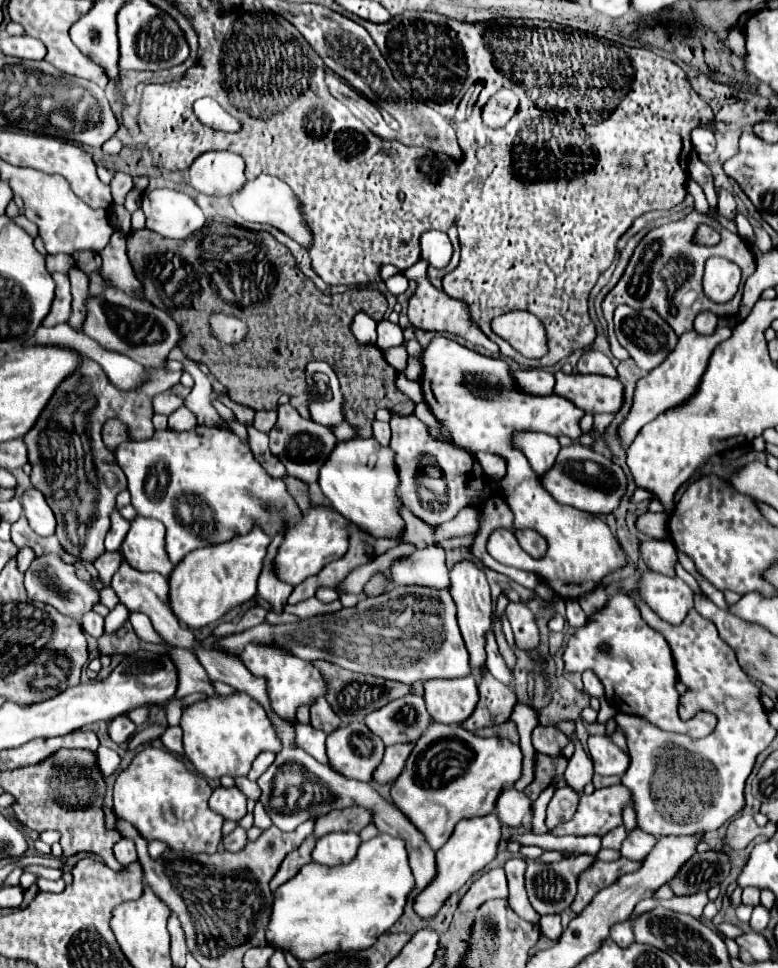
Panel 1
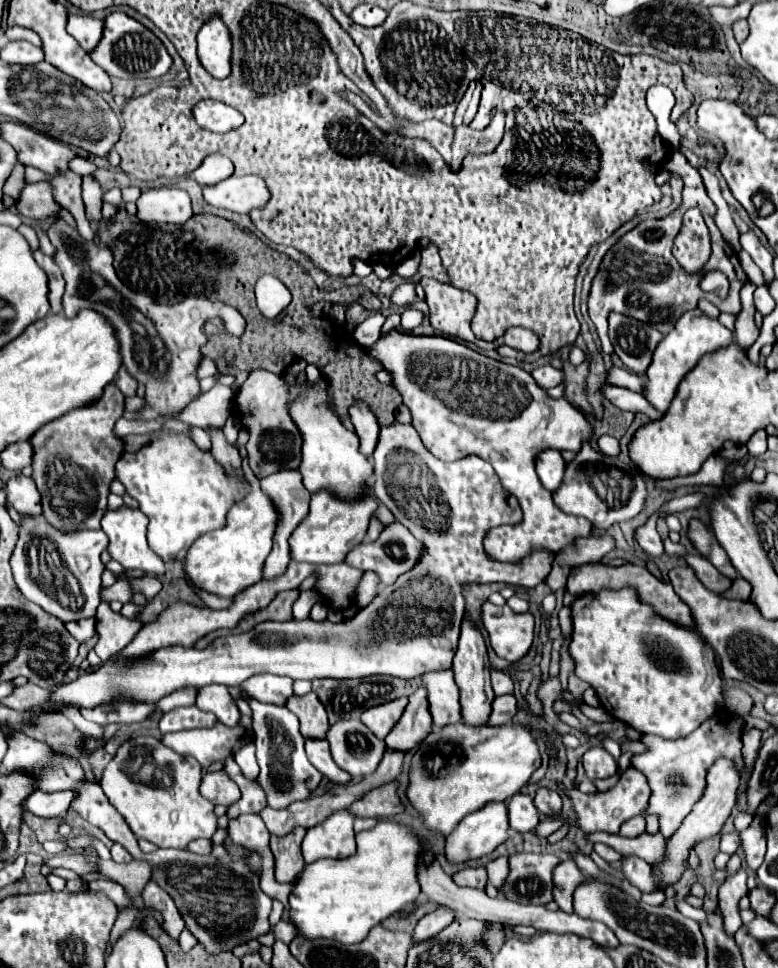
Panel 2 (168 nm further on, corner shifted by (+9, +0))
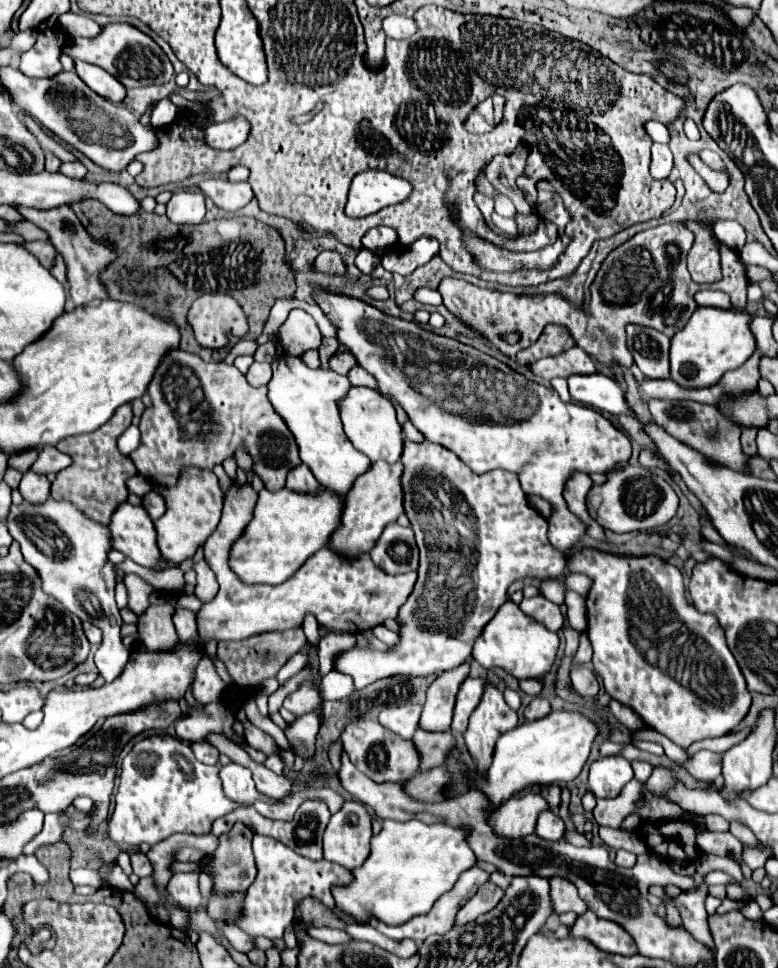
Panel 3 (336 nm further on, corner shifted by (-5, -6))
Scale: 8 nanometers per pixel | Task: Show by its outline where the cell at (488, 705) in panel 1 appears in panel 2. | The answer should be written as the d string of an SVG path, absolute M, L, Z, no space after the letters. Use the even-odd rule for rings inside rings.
M504 694L496 696L492 702L492 714L488 716L488 726L500 726L500 724L510 724L512 716L516 714L516 698L514 694Z

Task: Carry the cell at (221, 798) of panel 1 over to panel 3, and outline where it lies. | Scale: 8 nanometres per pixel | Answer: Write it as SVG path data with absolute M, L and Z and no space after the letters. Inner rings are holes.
M230 762L220 768L218 776L222 780L224 794L230 800L242 802L242 804L254 804L254 800L258 800L258 790L254 788L250 768L236 764L236 762Z

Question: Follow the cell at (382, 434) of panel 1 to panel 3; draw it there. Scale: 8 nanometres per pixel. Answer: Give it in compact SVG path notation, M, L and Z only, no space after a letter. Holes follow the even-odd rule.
M350 386L350 392L342 400L338 400L338 408L344 432L358 452L364 452L372 462L386 460L388 464L394 464L400 460L404 438L402 428L396 420L396 410L388 398L368 386Z

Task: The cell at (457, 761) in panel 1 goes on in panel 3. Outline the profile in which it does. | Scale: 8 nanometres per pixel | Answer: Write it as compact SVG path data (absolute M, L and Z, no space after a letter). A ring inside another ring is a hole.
M558 710L546 718L524 722L498 738L490 770L484 776L474 774L478 782L476 788L498 806L530 784L536 786L574 780L584 768L598 732L598 724L592 718L568 710Z

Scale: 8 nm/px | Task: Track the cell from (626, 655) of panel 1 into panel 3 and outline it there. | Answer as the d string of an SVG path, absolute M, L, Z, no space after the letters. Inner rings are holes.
M594 548L576 550L572 556L566 552L566 568L568 568L568 572L580 572L580 574L586 574L588 578L592 578L592 586L590 586L590 592L588 592L588 598L586 598L588 636L590 636L590 642L592 642L592 648L594 648L592 664L594 664L596 674L602 678L604 690L610 694L610 698L614 698L620 704L632 708L650 728L668 736L674 744L678 744L682 748L688 748L692 742L698 742L698 740L704 740L704 738L724 736L724 734L732 732L738 726L738 722L746 716L746 712L750 708L750 702L752 702L752 696L746 688L746 680L742 676L742 670L740 670L738 662L734 660L732 652L726 646L726 636L722 632L722 626L718 624L718 618L710 616L710 614L704 614L704 612L698 612L686 600L684 574L678 568L674 568L672 564L668 564L666 560L662 560L658 556L616 556L616 554L600 552L600 550L594 550Z

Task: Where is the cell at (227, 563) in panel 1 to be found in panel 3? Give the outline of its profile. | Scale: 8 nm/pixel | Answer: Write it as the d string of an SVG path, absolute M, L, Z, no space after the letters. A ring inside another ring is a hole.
M288 488L278 492L262 490L254 508L254 518L232 546L230 566L246 584L282 584L314 552L324 548L330 534L340 526L344 498L320 488L316 494L300 494Z

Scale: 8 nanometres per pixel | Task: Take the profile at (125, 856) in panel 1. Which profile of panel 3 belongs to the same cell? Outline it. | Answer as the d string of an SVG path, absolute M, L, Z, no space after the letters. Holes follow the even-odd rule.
M142 852L132 854L132 868L134 868L134 874L138 878L146 878L146 876L152 876L154 874L154 868L152 868L148 856L142 854Z

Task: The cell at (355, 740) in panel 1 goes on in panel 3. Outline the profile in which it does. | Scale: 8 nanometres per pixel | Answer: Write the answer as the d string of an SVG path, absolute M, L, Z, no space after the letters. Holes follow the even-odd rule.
M358 720L348 724L340 740L350 762L376 782L404 782L420 772L420 756L414 748L414 742L394 736L394 732L390 732L376 720Z

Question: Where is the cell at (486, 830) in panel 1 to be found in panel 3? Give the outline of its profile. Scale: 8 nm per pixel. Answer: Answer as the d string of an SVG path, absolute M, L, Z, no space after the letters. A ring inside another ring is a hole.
M528 792L522 796L512 796L506 800L500 810L490 818L492 828L506 838L520 838L534 832L534 824L538 820L538 812L550 810L550 804L542 794Z

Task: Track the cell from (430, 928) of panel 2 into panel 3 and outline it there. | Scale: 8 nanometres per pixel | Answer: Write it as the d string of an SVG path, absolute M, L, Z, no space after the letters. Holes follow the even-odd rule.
M486 882L482 888L478 888L478 892L474 894L472 900L468 900L464 904L464 908L458 912L456 916L456 924L468 924L472 920L476 920L480 914L490 912L504 896L504 890L498 888L494 882Z

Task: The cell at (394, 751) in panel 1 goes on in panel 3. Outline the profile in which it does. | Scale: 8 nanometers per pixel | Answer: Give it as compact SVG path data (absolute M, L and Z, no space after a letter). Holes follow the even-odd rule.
M470 662L460 664L450 672L442 672L428 688L428 698L422 710L420 726L428 732L446 732L450 730L454 700L462 680L470 674Z

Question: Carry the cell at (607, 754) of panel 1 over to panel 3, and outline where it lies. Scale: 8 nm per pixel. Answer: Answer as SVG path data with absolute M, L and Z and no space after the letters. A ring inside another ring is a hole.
M606 756L590 766L588 788L596 798L616 798L624 784L634 778L632 766L622 756Z

